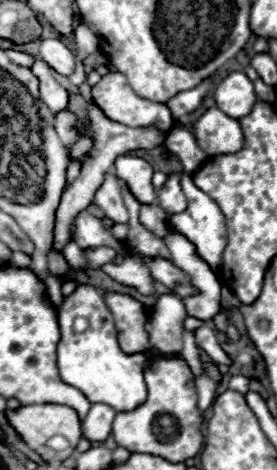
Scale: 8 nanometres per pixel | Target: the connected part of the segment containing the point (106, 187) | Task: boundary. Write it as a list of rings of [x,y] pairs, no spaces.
[[[106,174],[104,184],[98,188],[96,196],[94,196],[94,204],[98,208],[102,208],[102,212],[118,222],[118,224],[128,224],[128,210],[122,202],[122,194],[120,194],[120,184],[118,178],[114,174]]]

